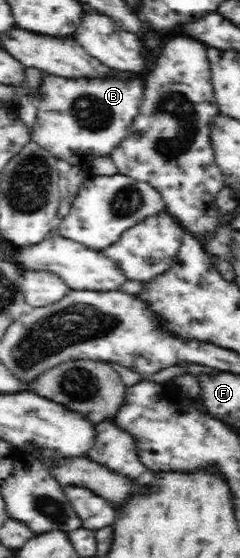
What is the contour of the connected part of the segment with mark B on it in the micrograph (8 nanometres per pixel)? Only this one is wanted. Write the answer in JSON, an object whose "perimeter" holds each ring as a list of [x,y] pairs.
{"perimeter":[[[115,69],[115,74],[107,74],[107,76],[99,76],[99,78],[63,78],[57,75],[48,75],[42,73],[38,86],[38,98],[37,98],[37,113],[36,122],[32,127],[31,139],[37,143],[38,146],[45,148],[53,157],[57,160],[65,159],[69,163],[79,163],[80,165],[88,165],[92,158],[99,156],[110,156],[113,152],[113,148],[119,146],[121,142],[127,137],[128,130],[131,130],[131,124],[134,122],[134,118],[139,114],[139,106],[143,100],[143,86],[144,82],[140,79],[137,73],[127,73],[126,76],[118,74],[119,70]]]}

